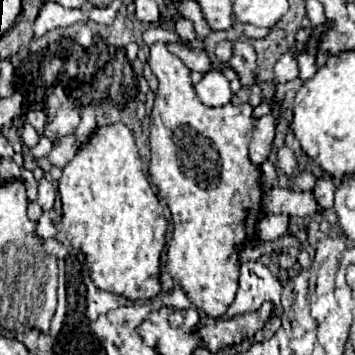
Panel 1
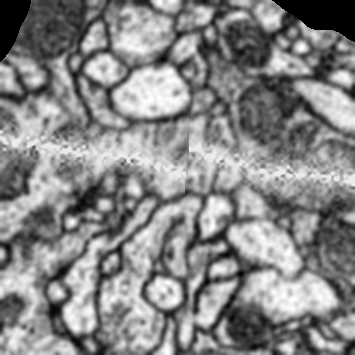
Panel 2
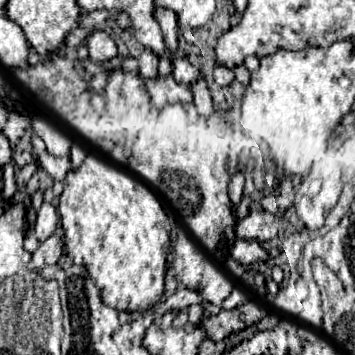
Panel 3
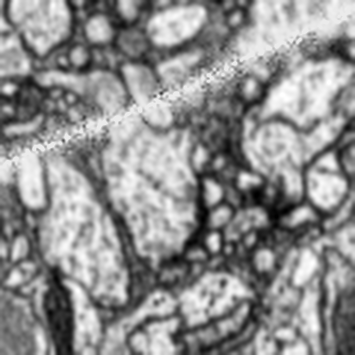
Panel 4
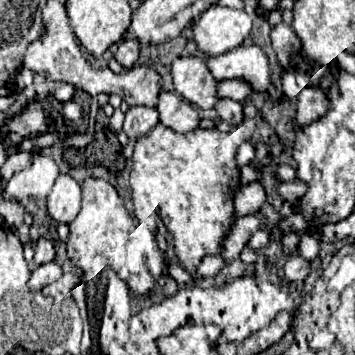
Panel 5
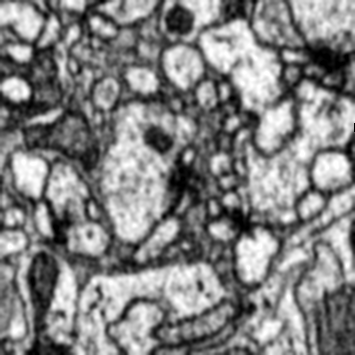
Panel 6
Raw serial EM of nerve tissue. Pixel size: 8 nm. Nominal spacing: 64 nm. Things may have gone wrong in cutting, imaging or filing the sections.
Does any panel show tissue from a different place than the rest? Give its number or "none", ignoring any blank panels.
2

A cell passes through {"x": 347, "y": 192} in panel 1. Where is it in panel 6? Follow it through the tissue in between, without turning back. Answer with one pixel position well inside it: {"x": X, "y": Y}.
{"x": 332, "y": 170}

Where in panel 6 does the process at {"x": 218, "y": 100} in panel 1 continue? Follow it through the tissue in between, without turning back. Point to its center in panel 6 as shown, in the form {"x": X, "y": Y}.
{"x": 141, "y": 81}

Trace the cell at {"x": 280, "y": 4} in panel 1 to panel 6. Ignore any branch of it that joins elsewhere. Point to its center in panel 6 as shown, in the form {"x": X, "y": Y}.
{"x": 183, "y": 16}

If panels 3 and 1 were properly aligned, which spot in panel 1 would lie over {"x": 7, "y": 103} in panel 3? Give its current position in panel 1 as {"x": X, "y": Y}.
{"x": 16, "y": 94}

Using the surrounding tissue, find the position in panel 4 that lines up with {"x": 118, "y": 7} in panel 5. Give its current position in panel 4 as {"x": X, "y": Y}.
{"x": 67, "y": 12}

